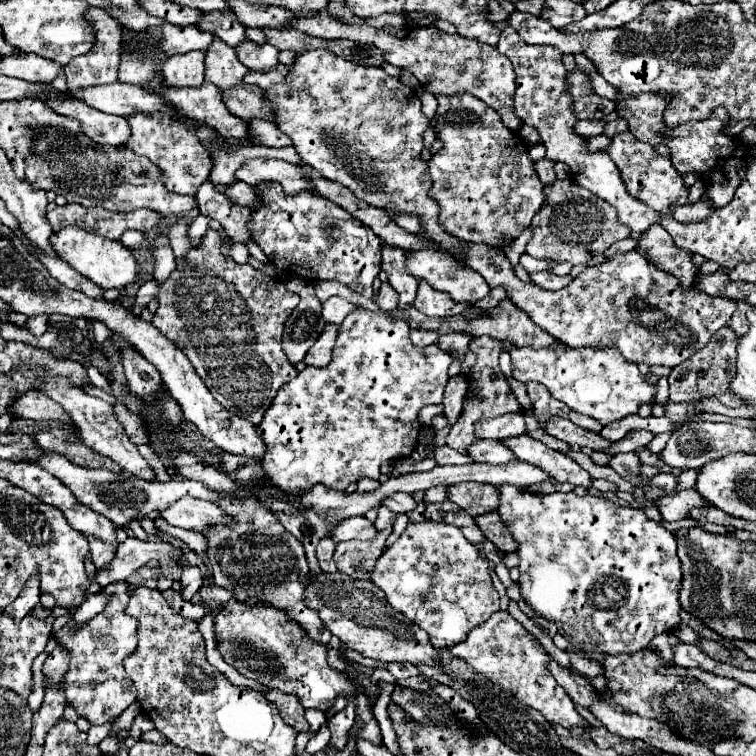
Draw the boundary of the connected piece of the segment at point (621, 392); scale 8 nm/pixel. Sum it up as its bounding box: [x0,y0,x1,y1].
[510,342,656,426]

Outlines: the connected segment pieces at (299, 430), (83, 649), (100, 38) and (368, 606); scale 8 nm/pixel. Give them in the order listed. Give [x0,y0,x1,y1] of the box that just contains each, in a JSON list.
[[256,308,452,492],[56,582,136,724],[64,8,120,88],[304,572,438,666]]

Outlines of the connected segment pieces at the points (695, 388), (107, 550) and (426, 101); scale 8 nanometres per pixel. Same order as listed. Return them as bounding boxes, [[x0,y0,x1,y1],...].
[[668,326,744,408],[86,536,114,568],[418,90,438,120]]

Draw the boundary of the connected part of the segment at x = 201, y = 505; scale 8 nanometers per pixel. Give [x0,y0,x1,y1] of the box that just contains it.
[160,498,230,530]

